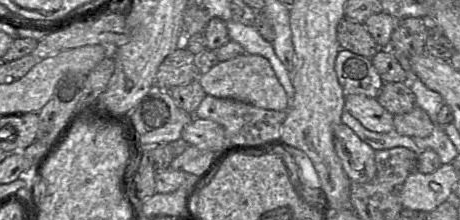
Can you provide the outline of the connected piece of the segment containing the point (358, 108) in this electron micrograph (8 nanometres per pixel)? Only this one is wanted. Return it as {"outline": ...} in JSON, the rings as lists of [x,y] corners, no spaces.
{"outline":[[[363,94],[345,95],[344,109],[368,130],[380,133],[395,131],[393,114],[381,106],[376,98]]]}

